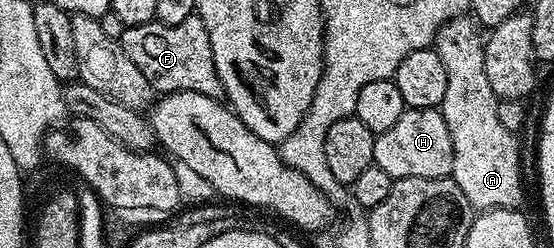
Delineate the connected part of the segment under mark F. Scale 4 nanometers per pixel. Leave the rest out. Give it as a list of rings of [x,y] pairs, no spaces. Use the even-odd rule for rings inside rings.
[[[198,16],[186,18],[181,20],[181,24],[172,26],[156,21],[146,22],[140,26],[129,26],[117,41],[123,47],[125,56],[129,56],[129,60],[133,60],[137,68],[141,68],[141,76],[145,76],[152,91],[164,95],[175,94],[178,90],[188,90],[201,92],[210,98],[222,99],[224,97],[223,85],[217,76],[217,68],[213,64],[213,48],[209,48],[209,32],[205,32],[205,24]]]

